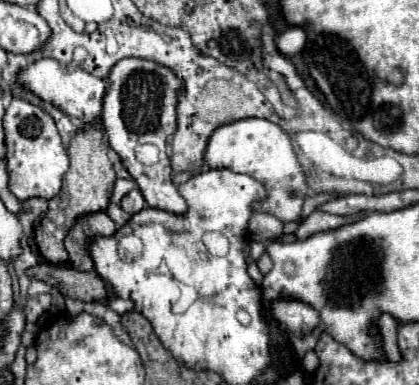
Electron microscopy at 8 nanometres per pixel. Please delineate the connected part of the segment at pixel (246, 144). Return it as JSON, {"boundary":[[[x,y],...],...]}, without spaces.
{"boundary":[[[252,117],[252,119],[242,119],[218,127],[210,137],[204,161],[212,169],[226,167],[236,173],[246,173],[258,179],[260,183],[264,183],[268,197],[266,201],[254,203],[254,211],[266,211],[282,221],[300,221],[302,201],[308,185],[300,169],[300,163],[294,155],[290,137],[276,123]]]}

